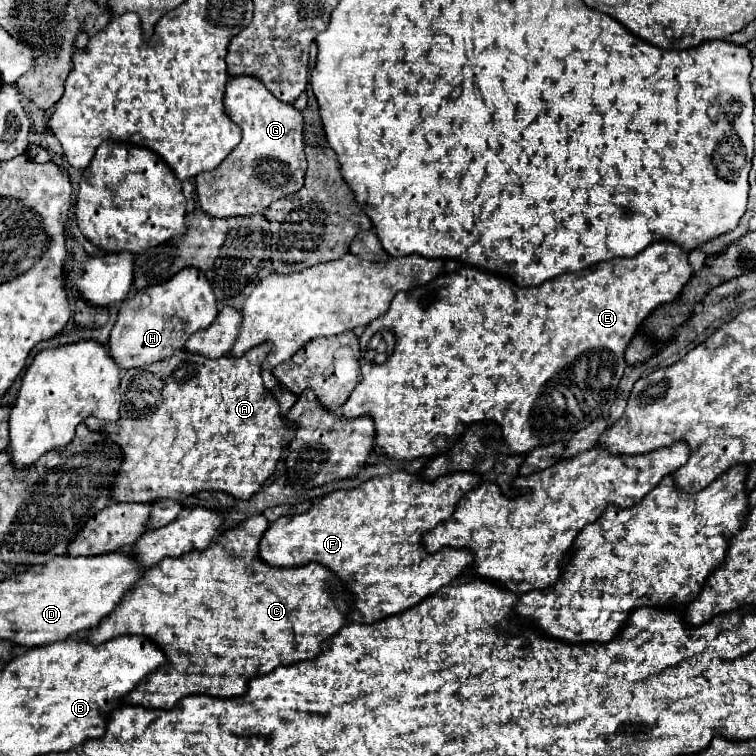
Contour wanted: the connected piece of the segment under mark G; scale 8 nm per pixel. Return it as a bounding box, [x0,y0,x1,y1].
[195,76,305,218]

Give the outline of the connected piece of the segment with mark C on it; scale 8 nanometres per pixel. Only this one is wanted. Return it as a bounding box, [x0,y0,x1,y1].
[85,520,351,710]

